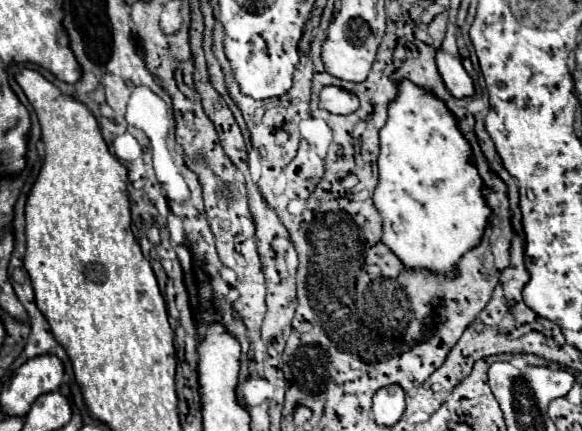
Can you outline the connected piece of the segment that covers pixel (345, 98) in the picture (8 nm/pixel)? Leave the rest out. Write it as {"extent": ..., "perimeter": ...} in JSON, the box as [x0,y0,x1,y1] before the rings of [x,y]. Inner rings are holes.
{"extent":[321,87,359,115],"perimeter":[[[323,87],[321,101],[325,109],[335,115],[349,115],[355,109],[359,109],[359,99],[353,93],[339,87]]]}

